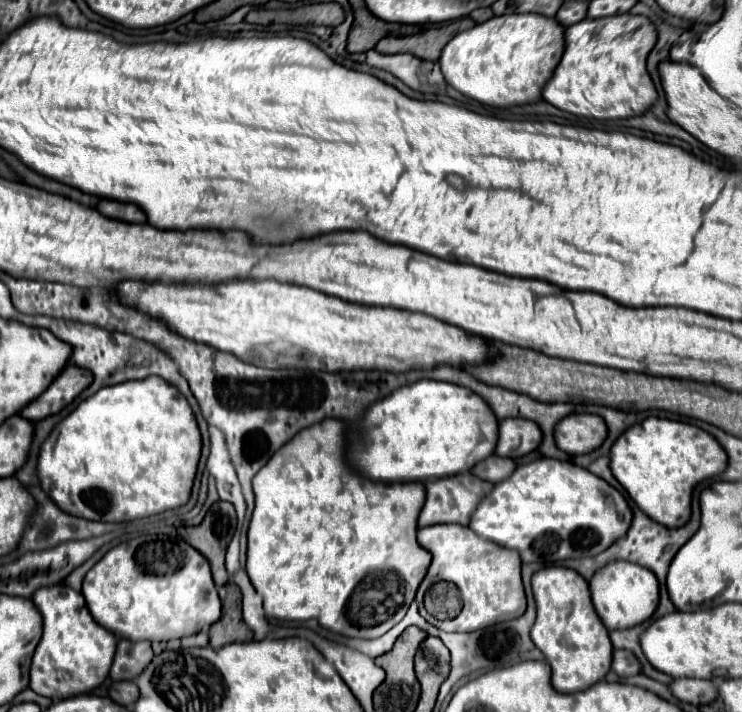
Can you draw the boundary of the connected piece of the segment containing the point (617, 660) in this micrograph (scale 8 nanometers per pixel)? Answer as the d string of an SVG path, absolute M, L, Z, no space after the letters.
M614 650L612 654L612 670L618 674L618 676L634 676L640 672L640 664L638 660L634 658L632 652L628 650Z

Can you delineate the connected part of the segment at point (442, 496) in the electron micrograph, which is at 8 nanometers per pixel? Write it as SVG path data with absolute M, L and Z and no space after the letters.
M468 472L426 482L426 502L424 502L420 516L418 516L418 528L432 526L432 524L466 526L470 522L470 512L474 512L474 508L478 506L476 488L478 488L478 500L482 500L482 496L486 496L486 492L490 492L492 484L486 484L484 480L474 480L474 476L470 476Z

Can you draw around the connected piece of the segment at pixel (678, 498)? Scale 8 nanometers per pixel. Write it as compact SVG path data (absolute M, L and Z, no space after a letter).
M646 418L618 436L610 448L610 470L638 508L666 528L678 528L690 520L694 486L726 468L726 452L714 436L686 422Z

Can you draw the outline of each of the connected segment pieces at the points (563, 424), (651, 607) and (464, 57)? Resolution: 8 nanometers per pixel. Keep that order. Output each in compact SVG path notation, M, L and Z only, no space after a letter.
M568 414L554 428L556 446L570 454L588 454L606 438L606 424L596 414Z
M612 560L602 566L590 580L592 604L608 630L642 624L658 606L658 580L654 572L628 560Z
M508 14L508 16L494 16L488 22L476 24L474 28L456 34L444 46L438 62L446 82L460 94L488 106L508 108L538 102L542 98L542 88L550 80L554 68L558 66L562 52L564 52L564 28L554 18L538 14Z

